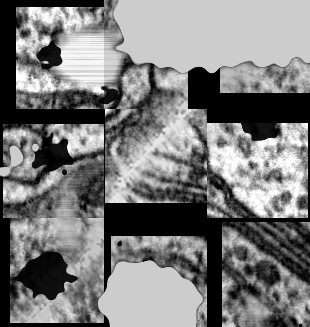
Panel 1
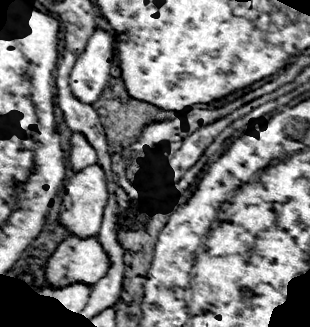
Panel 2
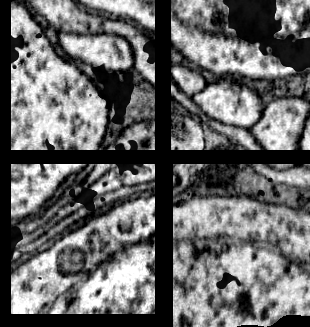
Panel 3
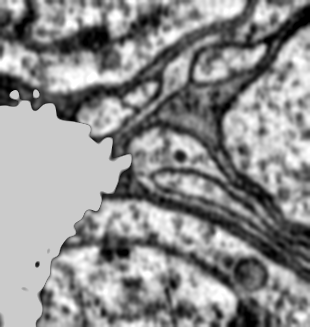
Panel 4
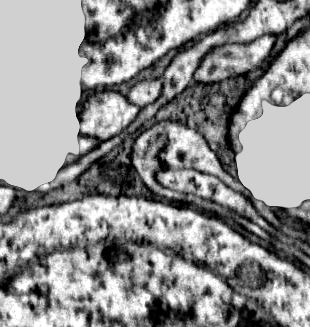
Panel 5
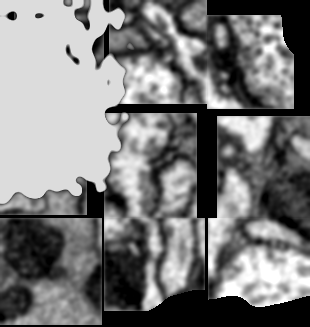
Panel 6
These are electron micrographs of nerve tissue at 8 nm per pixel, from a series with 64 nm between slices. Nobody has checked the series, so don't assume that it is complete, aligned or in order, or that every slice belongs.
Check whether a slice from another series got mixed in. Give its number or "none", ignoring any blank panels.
6

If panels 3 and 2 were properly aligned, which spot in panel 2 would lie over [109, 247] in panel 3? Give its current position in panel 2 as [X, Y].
[267, 156]

